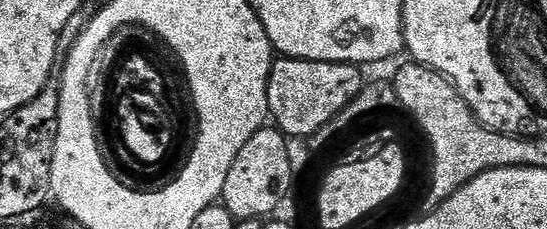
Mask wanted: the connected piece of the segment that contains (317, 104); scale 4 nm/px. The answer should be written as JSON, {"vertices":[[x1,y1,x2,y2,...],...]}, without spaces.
{"vertices":[[290,56,274,59,267,82,267,102,272,123,289,138,315,135,365,87,367,80,366,77,361,77,361,72,362,69,356,64,296,60]]}

